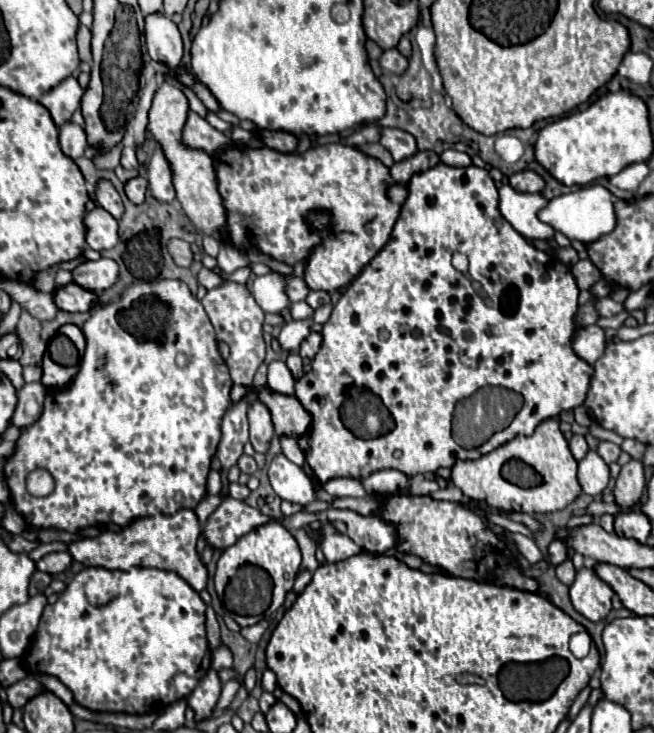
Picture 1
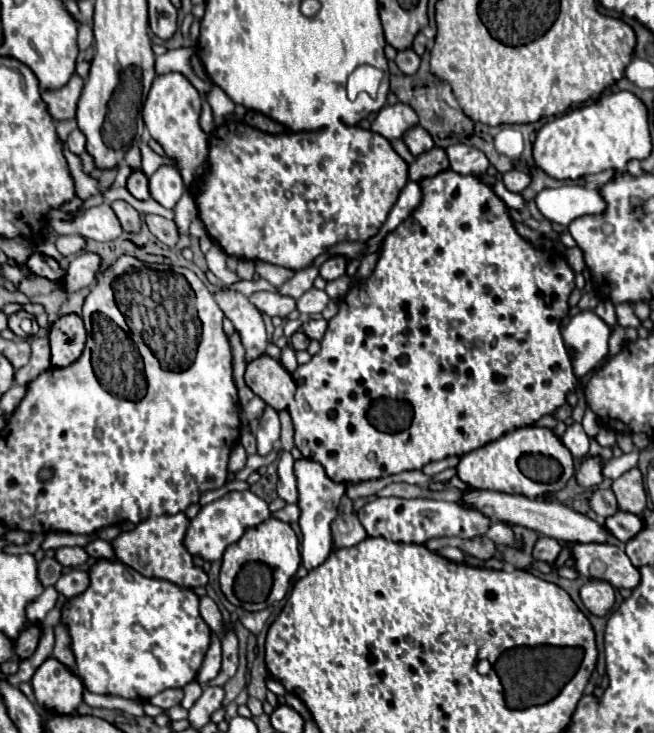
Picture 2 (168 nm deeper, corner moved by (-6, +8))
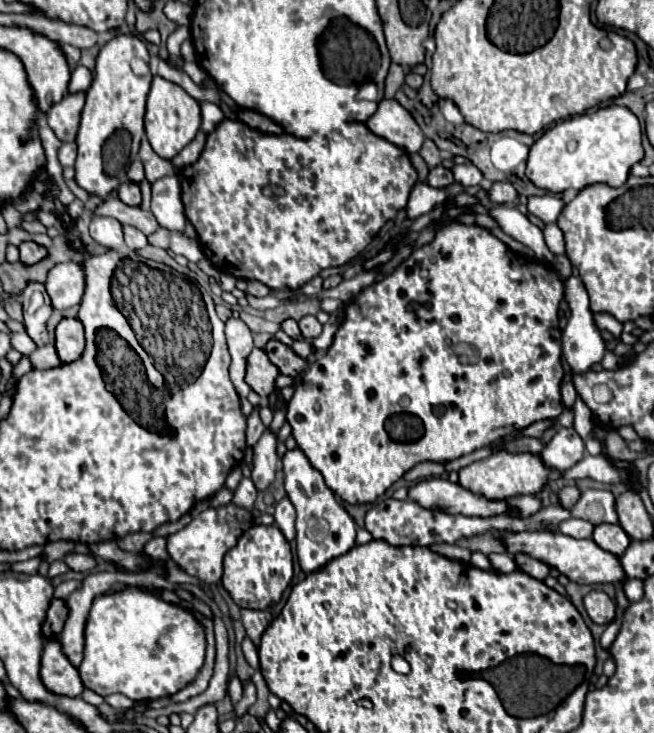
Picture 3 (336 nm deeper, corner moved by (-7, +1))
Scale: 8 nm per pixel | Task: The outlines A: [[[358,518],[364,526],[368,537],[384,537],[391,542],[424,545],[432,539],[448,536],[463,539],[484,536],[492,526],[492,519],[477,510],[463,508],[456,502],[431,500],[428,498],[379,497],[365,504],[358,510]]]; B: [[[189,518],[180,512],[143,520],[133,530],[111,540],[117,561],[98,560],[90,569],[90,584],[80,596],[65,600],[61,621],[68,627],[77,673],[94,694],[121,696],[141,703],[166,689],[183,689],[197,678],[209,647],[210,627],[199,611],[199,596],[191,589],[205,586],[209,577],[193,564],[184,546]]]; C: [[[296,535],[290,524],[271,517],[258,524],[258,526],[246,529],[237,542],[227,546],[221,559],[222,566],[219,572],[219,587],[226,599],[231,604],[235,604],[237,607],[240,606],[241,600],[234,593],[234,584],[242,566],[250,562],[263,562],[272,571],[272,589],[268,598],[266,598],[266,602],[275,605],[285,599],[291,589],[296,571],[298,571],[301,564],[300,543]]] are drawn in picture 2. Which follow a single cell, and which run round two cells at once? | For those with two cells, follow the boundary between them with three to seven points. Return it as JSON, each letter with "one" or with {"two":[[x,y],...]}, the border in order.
{"A":"one","B":{"two":[[117,561],[119,560],[129,565],[148,577],[167,579],[179,586],[190,589]]},"C":"one"}

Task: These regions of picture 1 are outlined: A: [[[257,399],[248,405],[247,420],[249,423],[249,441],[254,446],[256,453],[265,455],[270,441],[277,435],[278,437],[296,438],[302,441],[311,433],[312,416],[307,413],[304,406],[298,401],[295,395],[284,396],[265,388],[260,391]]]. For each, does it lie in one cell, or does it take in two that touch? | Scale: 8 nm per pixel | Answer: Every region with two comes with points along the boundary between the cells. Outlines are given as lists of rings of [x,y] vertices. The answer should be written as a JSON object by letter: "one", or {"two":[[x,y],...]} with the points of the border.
{"A":{"two":[[257,399],[269,411],[275,434]]}}

